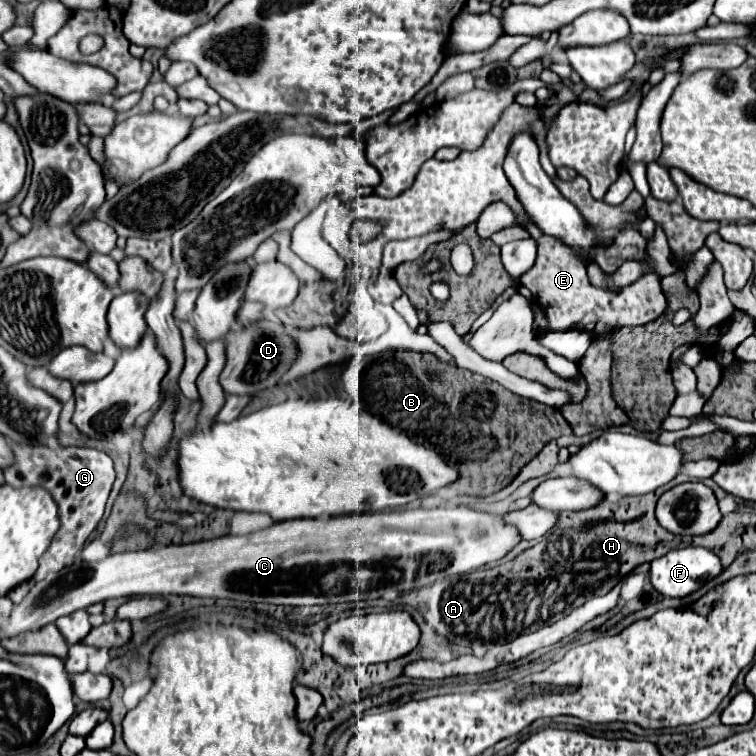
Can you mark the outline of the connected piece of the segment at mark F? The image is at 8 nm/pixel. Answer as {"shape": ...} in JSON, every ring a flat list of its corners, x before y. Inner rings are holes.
{"shape":[[684,547,654,559,650,563,650,581,658,593,664,593,668,597,684,597,696,591,704,581,716,577,720,571,722,571,722,563,712,551,704,547]]}

